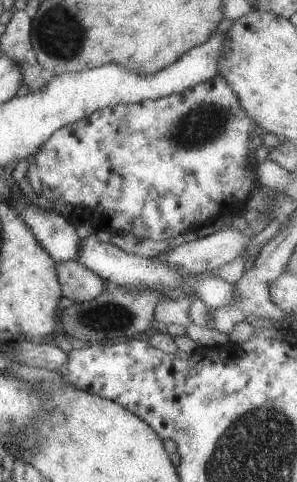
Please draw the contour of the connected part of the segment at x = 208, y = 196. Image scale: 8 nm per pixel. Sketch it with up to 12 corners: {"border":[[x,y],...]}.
{"border":[[219,75],[55,131],[42,199],[167,240],[244,210],[256,127]]}

